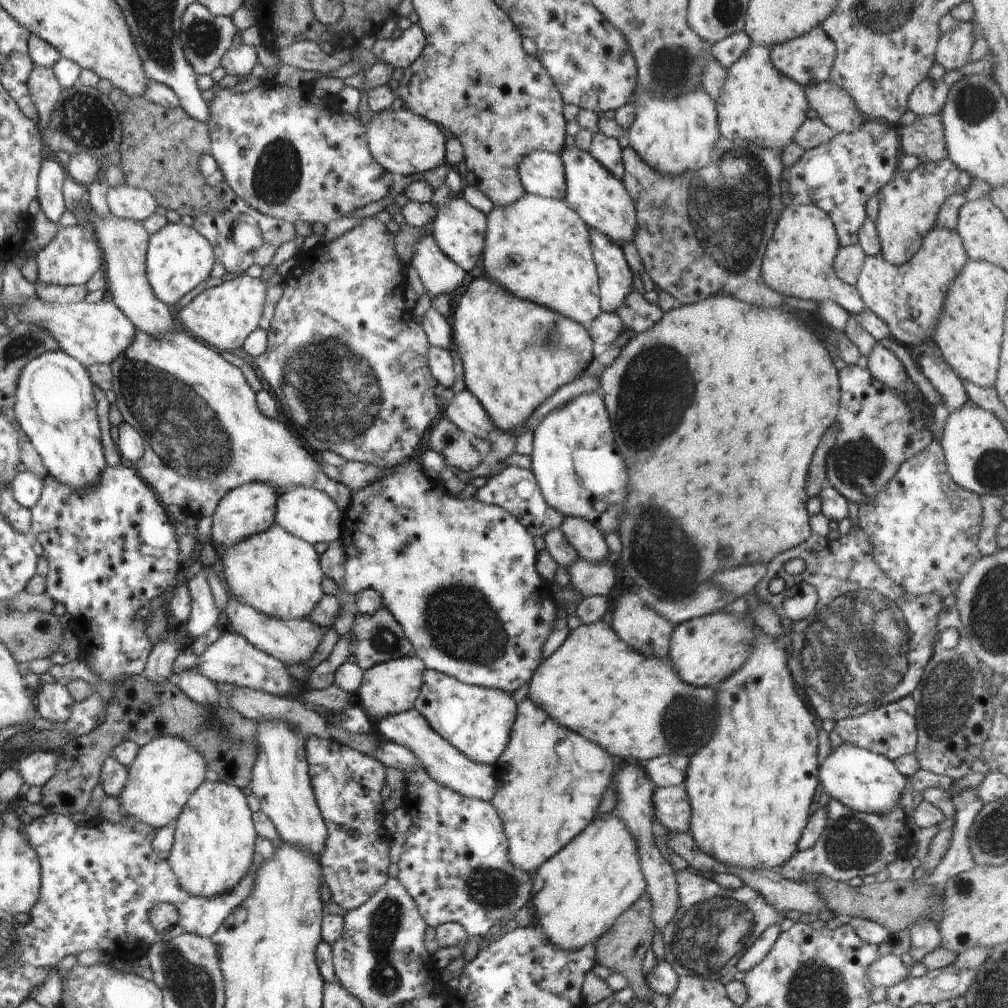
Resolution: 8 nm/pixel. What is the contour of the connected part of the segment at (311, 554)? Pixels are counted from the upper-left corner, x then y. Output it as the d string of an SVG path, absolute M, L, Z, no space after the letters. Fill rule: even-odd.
M272 524L268 530L222 549L218 568L229 593L240 604L248 604L272 618L308 619L310 612L325 596L321 586L324 574L313 546L286 532L278 524Z

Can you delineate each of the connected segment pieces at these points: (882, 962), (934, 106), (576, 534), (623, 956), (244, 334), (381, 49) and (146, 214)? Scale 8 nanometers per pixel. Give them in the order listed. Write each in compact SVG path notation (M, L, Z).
M891 953L874 960L868 966L868 976L870 976L870 982L874 988L888 989L909 977L910 973L909 969L901 962L901 958Z
M927 77L908 96L908 109L915 116L940 115L946 96L948 96L948 86L943 80L932 80Z
M566 516L560 527L561 534L578 552L578 557L584 562L606 562L612 560L603 534L588 520Z
M644 892L628 910L625 911L617 920L614 926L596 940L596 961L598 965L608 968L615 973L622 973L626 976L628 985L634 992L633 998L640 1002L652 1002L653 991L648 985L645 975L642 974L642 964L646 952L653 944L653 937L656 932L652 921L652 904L649 895Z
M245 273L225 277L225 281L214 288L204 289L187 306L182 307L178 318L192 336L206 345L231 352L243 348L246 338L259 328L259 322L265 308L268 285L261 279L254 279Z
M417 23L402 31L398 39L373 38L369 48L377 60L390 64L393 69L402 68L404 71L422 54L424 46L425 35Z
M127 183L109 188L107 204L112 215L139 222L153 216L159 206L156 198L148 190L135 188Z

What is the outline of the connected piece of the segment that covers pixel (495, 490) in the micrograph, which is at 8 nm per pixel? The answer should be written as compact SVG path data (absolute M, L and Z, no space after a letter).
M507 466L495 476L490 477L482 488L478 489L474 498L488 505L497 505L512 515L512 484L537 485L531 470L523 470L516 466Z

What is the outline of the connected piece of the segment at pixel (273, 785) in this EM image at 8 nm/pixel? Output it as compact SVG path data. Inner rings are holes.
M257 722L256 746L258 756L248 787L259 800L260 811L272 821L282 841L320 860L326 846L327 829L311 786L304 738L284 722Z

